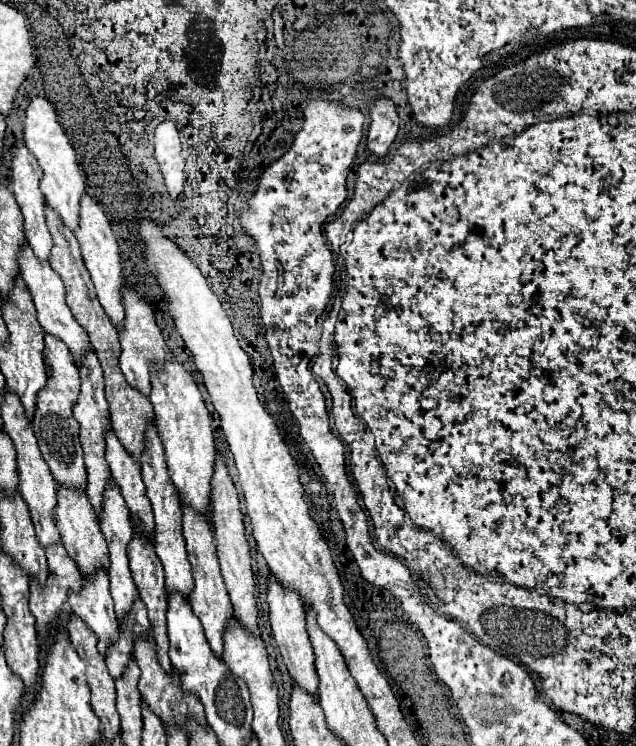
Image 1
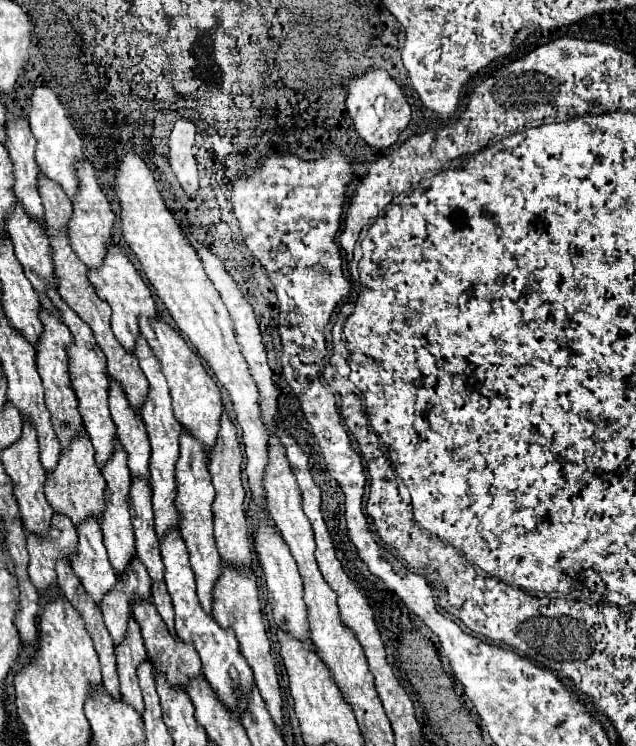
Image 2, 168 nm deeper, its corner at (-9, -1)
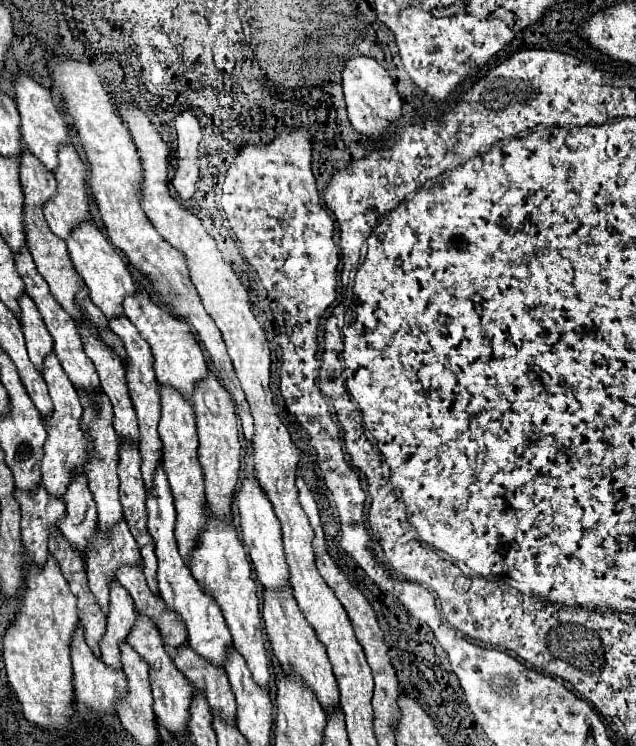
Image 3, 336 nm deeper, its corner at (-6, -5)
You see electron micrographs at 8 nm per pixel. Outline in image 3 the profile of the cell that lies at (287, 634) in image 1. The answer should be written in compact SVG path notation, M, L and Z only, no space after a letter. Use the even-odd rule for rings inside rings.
M243 480L243 486L237 494L237 506L241 514L241 530L243 530L243 542L247 546L247 552L251 556L257 580L263 584L265 590L277 592L289 588L289 566L283 556L283 542L281 542L281 526L273 512L271 502L267 500L265 492L261 490L257 480Z

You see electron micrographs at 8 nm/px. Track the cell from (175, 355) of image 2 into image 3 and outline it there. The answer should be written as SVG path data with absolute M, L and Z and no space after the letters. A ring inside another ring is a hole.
M137 290L137 294L127 296L123 302L123 308L125 308L125 316L137 326L141 338L147 340L151 346L151 352L155 356L155 374L157 374L159 384L169 386L169 388L181 392L181 396L185 396L185 400L191 400L195 384L199 384L201 380L207 378L209 368L207 368L203 352L201 352L197 340L193 338L189 326L183 320L175 318L161 304L155 304L145 290Z

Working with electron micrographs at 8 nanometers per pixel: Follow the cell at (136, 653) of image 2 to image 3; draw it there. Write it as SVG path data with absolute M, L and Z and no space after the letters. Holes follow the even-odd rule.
M113 580L111 584L111 608L109 608L109 616L107 616L107 632L101 640L101 660L115 668L121 670L121 650L119 646L127 640L129 630L133 628L137 618L135 606L131 596L127 594L125 588L121 588L121 584L117 580Z

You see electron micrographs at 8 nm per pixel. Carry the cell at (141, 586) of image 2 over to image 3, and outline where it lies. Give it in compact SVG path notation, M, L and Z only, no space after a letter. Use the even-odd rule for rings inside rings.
M117 524L109 536L97 532L97 538L87 552L87 578L103 614L107 614L109 606L109 584L115 580L115 572L125 564L141 564L139 546L127 524Z

